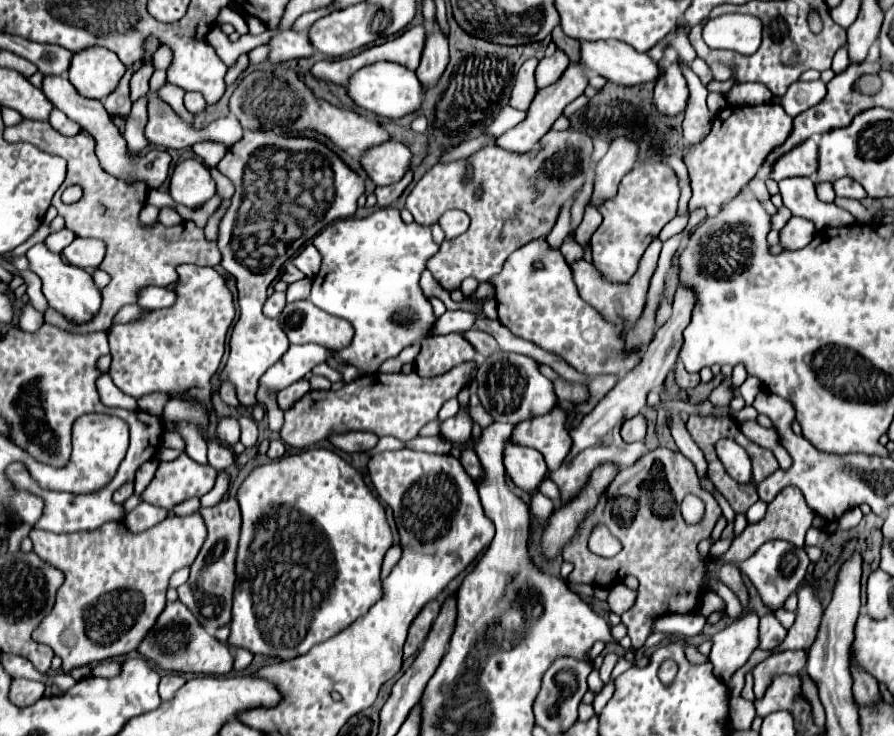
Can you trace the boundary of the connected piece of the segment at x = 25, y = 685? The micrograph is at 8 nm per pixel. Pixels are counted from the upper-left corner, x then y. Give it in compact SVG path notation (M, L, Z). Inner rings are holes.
M15 678L11 684L11 702L17 706L31 706L45 694L45 684L27 680L27 678Z

